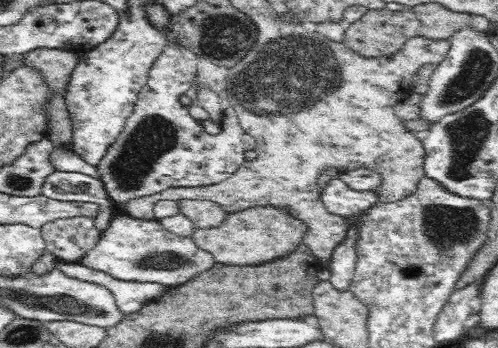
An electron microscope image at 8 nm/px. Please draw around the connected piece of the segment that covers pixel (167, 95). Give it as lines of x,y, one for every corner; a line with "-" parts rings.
175,38
170,40
150,68
148,81
140,89
124,129
118,134
116,141
109,147
97,167
100,180
114,208
128,201
152,196
174,187
216,185
230,178
245,163
246,149
242,147
245,133
232,106
222,113
220,133
210,135
202,128
200,121
190,116
187,106
180,103
180,95
184,95
186,90
196,83
196,73
198,73
197,55
183,42
175,41

